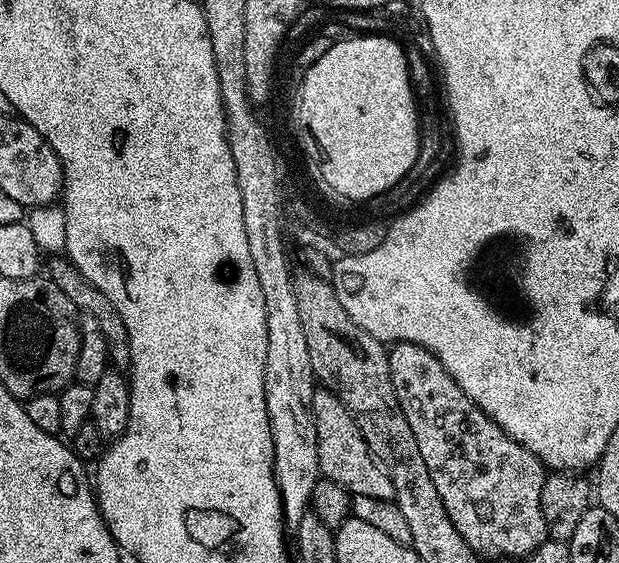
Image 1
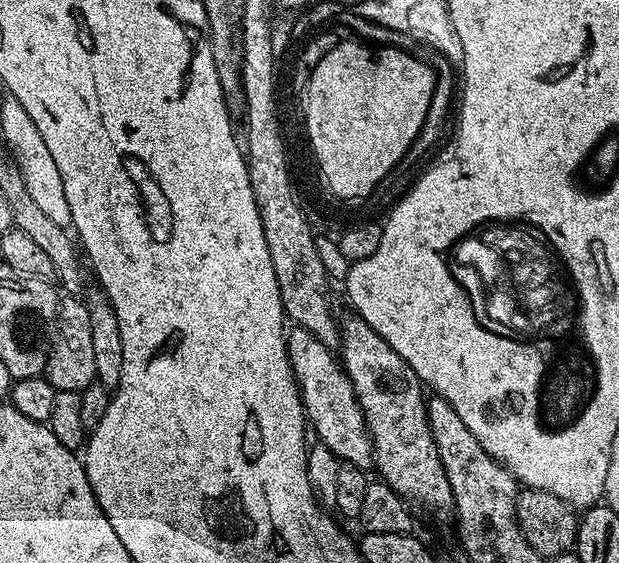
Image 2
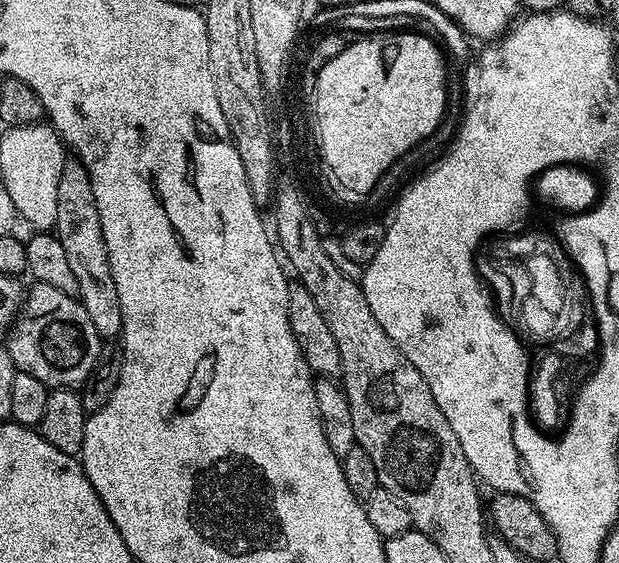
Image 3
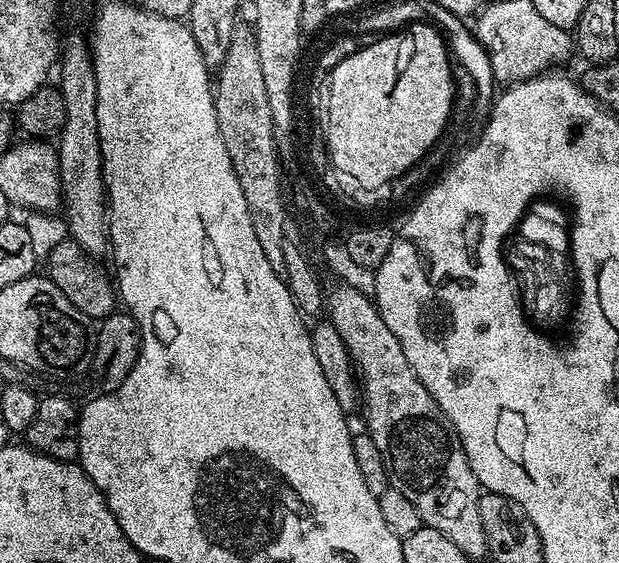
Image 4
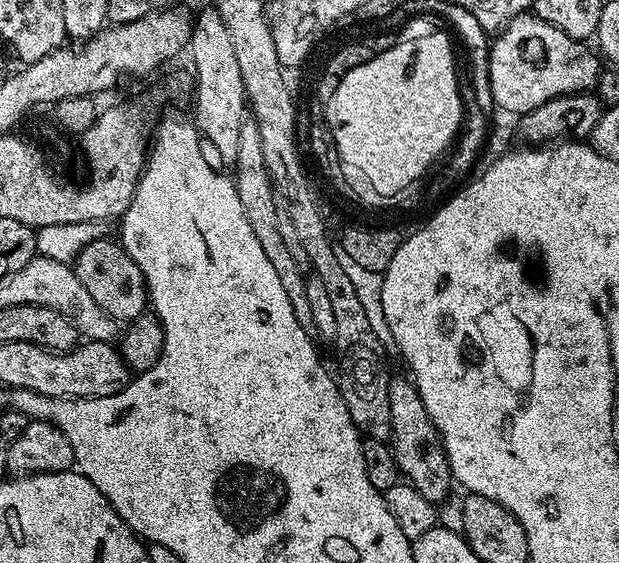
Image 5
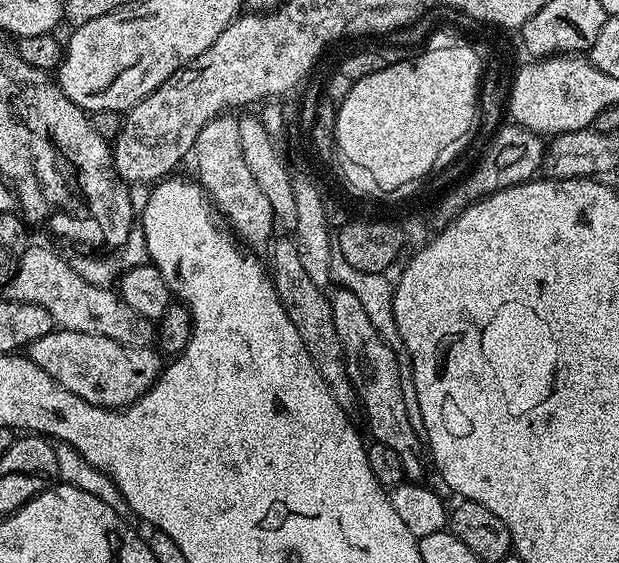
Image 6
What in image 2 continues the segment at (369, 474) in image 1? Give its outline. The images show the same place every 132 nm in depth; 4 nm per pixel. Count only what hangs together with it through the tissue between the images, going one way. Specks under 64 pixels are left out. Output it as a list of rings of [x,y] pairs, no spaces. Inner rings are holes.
[[[293,327],[287,333],[288,361],[300,387],[307,423],[316,431],[316,440],[329,448],[336,459],[368,470],[373,467],[372,440],[364,422],[354,386],[338,359],[337,353],[326,347],[310,330]]]

